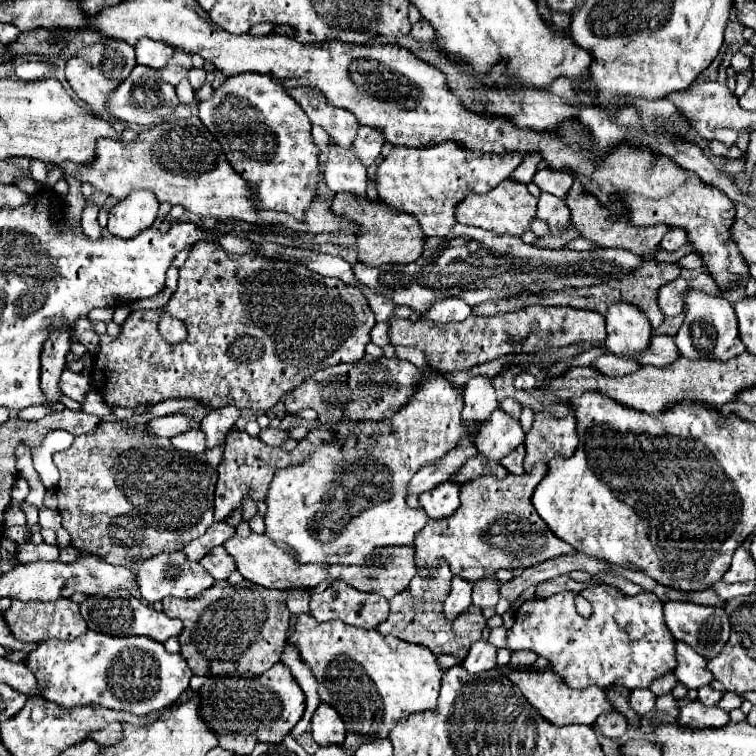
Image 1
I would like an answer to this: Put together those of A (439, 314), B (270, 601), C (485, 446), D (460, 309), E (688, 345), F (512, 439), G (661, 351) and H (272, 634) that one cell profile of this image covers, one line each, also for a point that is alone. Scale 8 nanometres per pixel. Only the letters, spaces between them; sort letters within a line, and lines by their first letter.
A D
B H
C F
E
G

